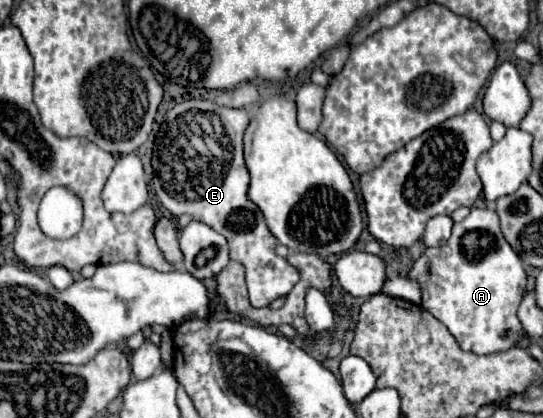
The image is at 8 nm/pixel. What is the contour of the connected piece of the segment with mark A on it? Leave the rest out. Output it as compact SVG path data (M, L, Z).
M472 208L472 212L462 222L454 224L452 236L446 244L440 248L426 248L420 260L412 266L410 276L416 278L422 288L422 306L450 330L462 350L474 354L504 352L512 346L518 346L520 338L524 336L516 312L526 292L526 272L522 260L502 236L496 212L486 208Z

